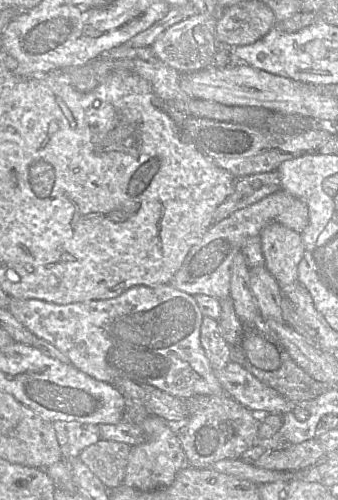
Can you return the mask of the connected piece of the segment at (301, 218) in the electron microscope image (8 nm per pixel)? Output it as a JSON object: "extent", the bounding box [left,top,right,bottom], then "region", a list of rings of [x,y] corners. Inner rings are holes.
{"extent":[168,190,309,300],"region":[[[280,190],[234,212],[211,226],[201,241],[191,248],[180,269],[168,284],[192,296],[205,294],[219,300],[229,297],[234,256],[242,250],[247,239],[260,235],[264,227],[272,222],[301,233],[309,223],[308,207],[297,197]]]}

